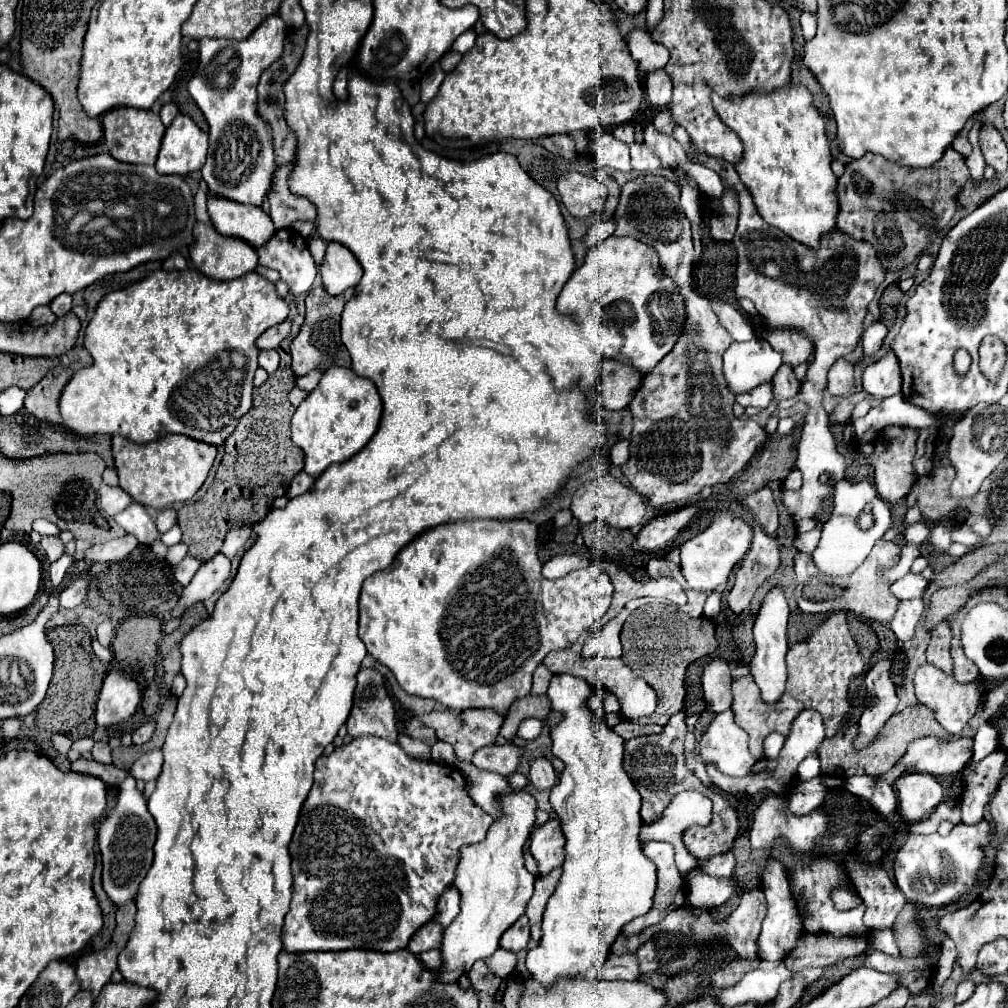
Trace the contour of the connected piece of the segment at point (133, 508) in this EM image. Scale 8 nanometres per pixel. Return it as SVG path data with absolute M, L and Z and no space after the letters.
M131 502L123 512L115 516L115 520L121 528L125 528L125 532L133 534L141 544L151 544L155 540L155 534L157 534L155 520L149 516L143 504Z

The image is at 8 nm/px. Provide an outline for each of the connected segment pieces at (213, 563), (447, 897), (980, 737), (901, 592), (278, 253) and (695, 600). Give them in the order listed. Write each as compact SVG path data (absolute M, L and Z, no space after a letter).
M217 554L211 560L203 562L197 574L193 576L193 580L183 588L177 606L187 610L193 604L211 598L215 592L221 590L229 574L231 574L231 560L225 554Z
M451 886L441 894L441 898L437 902L435 922L439 922L445 928L447 924L451 924L455 920L457 914L459 914L459 892L455 886Z
M993 724L979 726L973 740L973 760L981 760L981 758L985 758L987 754L991 754L997 748L997 744L999 744L997 728Z
M907 574L903 578L899 578L897 582L891 584L891 594L897 600L909 600L909 598L917 598L927 590L927 580L921 574Z
M277 230L269 242L257 248L259 264L279 272L291 294L311 290L317 268L307 248L307 240L295 230Z
M687 590L687 596L689 596L689 602L687 602L687 614L689 616L703 616L703 604L705 604L705 594L703 592L695 592L695 590Z

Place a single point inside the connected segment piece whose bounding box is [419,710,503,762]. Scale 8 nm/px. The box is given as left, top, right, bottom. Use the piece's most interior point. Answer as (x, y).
(468, 731)

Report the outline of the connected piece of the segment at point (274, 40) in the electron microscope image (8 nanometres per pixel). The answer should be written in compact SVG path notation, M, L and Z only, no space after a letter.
M279 14L265 18L249 38L237 40L211 40L203 38L199 42L199 62L197 70L189 80L189 94L205 114L209 122L209 152L207 162L201 168L203 180L209 184L209 192L217 196L231 198L241 204L261 206L263 196L267 194L271 172L273 172L273 146L271 146L271 128L269 124L257 114L257 82L263 70L267 70L281 54L283 54L283 40L285 40L285 24Z

